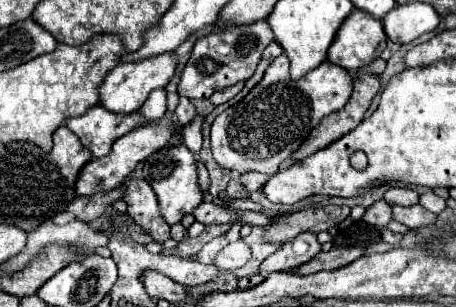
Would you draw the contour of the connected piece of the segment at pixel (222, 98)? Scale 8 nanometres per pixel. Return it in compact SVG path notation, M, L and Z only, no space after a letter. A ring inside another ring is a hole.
M235 84L235 86L231 86L231 88L225 88L225 90L219 90L219 92L215 92L209 100L215 104L215 106L219 106L219 104L225 104L225 102L229 102L239 90L243 88L243 84Z

